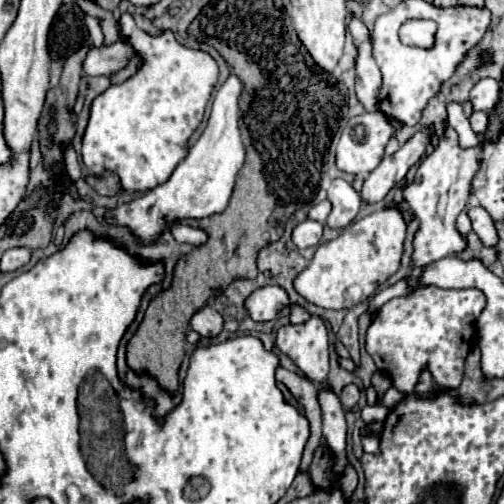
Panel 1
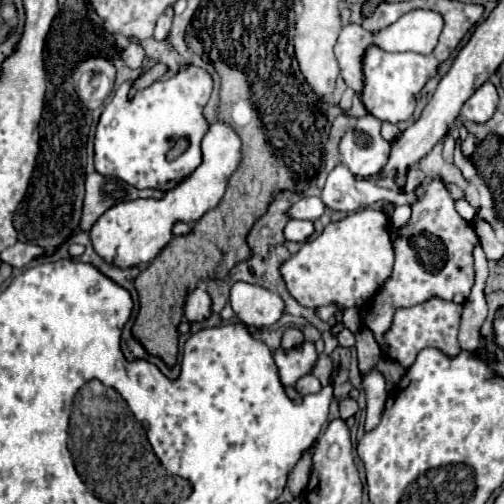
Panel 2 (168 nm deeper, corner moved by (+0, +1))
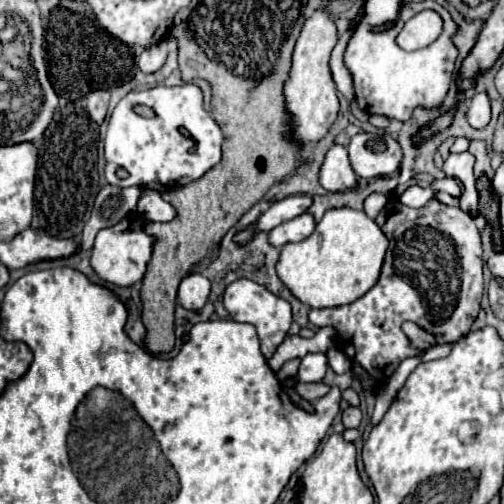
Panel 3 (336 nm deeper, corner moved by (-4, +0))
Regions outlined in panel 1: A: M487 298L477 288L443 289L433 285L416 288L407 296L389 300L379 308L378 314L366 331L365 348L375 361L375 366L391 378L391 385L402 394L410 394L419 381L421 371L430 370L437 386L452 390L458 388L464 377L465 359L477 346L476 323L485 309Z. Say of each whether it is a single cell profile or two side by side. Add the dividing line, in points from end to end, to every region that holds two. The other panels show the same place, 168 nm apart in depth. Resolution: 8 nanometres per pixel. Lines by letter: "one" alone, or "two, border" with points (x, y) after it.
A: one

